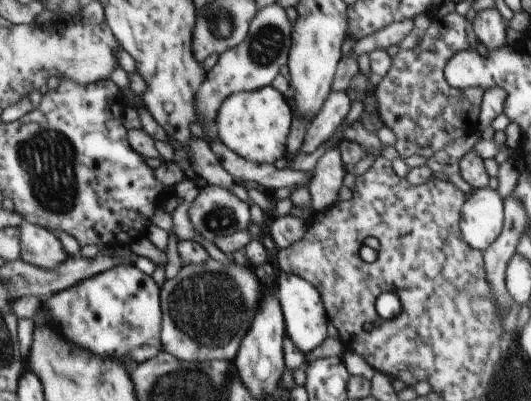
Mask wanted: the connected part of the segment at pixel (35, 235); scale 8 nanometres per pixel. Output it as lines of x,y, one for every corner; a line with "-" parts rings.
25,220
19,228
21,231
20,258
26,263
51,270
69,258
55,232

